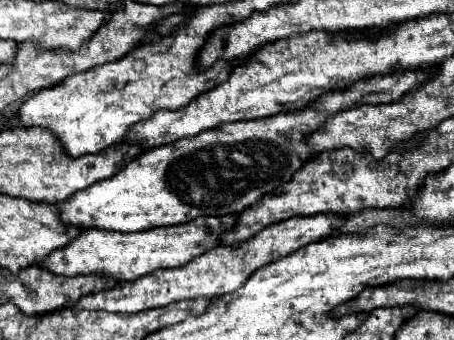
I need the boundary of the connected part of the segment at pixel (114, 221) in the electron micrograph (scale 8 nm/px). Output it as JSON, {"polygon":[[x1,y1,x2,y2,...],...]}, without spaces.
{"polygon":[[425,71,393,73,393,77,375,77,373,81,361,81,361,85,355,85,353,89,345,89,345,93,329,93,329,97,323,97,321,101,317,101,317,105,311,105,301,113,279,113,277,117,265,117,257,121,237,121,221,125,219,129,199,133,197,137,175,141,173,145,153,147,129,161,121,169,121,173,97,181,95,185,89,185,87,189,73,193,69,199,55,203,59,209,59,217,65,225,77,225,85,229,97,227,111,231,145,231,163,225,181,225,201,215,235,215,241,209,253,205,265,193,271,193,277,187,285,185,285,181,289,181,289,177,293,177,293,173,313,157,313,151,305,145,305,135,311,133,311,129,319,129,327,115,361,103,397,101,403,93,415,89,415,85,423,79]]}

